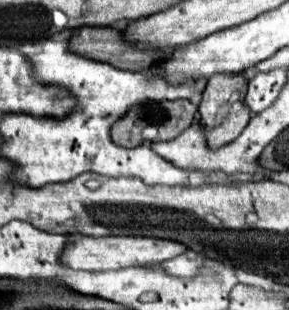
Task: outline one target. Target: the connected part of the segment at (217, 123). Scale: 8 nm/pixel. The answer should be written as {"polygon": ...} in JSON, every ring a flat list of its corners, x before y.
{"polygon":[[215,75,207,81,207,87,203,91,203,101,199,105,199,123,205,131,205,141,209,149,219,149,231,143,247,127,251,113,243,105,245,93,247,93,247,81,245,77,239,75]]}

